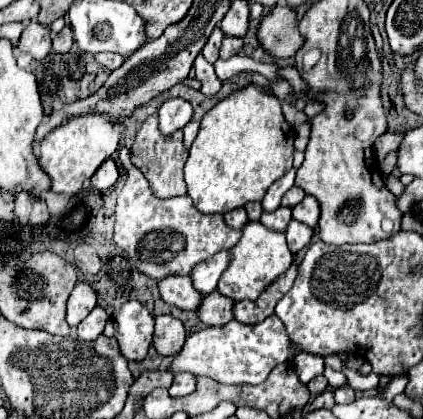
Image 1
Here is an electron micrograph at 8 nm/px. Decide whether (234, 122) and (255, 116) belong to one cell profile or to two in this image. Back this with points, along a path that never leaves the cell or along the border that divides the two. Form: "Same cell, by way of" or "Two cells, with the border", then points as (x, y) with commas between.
Same cell, by way of (253, 113)

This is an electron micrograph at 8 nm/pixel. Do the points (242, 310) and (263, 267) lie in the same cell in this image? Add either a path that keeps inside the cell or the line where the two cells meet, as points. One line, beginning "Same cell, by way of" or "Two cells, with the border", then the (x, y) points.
Two cells, with the border (234, 302), (245, 299), (258, 299), (258, 296), (275, 279), (284, 275), (294, 263)

